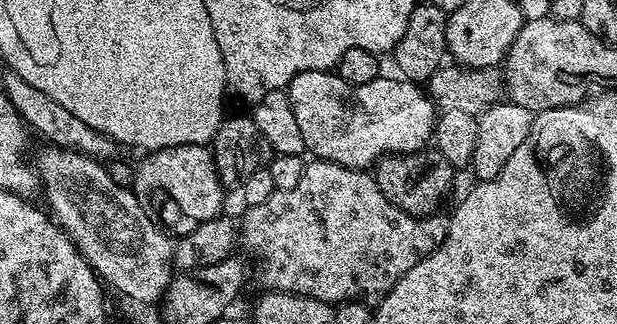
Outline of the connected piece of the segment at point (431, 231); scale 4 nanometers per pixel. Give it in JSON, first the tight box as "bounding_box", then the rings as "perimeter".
{"bounding_box":[238,158,448,306],"perimeter":[[[319,158],[309,159],[305,163],[298,186],[293,186],[291,190],[276,190],[274,194],[270,194],[270,198],[266,198],[266,202],[258,202],[258,206],[253,208],[245,207],[243,211],[244,217],[239,217],[238,220],[238,240],[242,248],[244,244],[246,251],[256,255],[256,260],[260,263],[261,285],[259,287],[274,292],[293,292],[299,296],[309,296],[315,300],[321,300],[323,304],[333,306],[339,306],[345,302],[369,306],[382,303],[386,294],[390,294],[390,290],[394,290],[394,286],[402,278],[402,274],[406,274],[406,270],[410,270],[418,262],[422,262],[422,258],[430,255],[435,248],[442,246],[448,233],[447,215],[411,216],[406,214],[402,210],[398,210],[398,206],[391,204],[386,198],[386,194],[382,194],[382,190],[378,190],[375,175],[371,171],[338,166],[334,162]]]}

